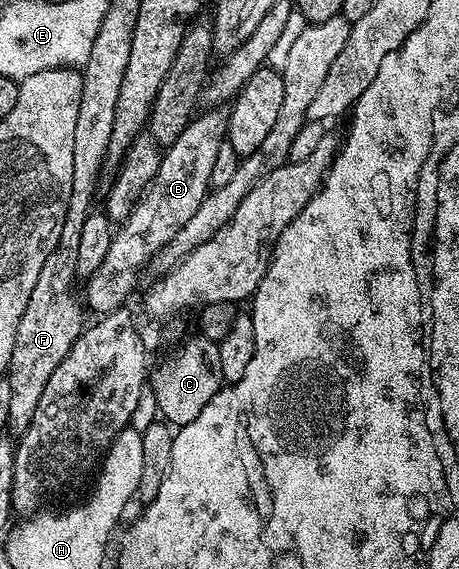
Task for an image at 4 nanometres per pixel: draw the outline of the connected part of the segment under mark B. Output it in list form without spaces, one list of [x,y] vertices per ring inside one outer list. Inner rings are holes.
[[[211,108],[208,114],[192,118],[185,132],[181,132],[175,143],[162,151],[157,176],[153,176],[149,188],[145,188],[137,208],[126,220],[118,223],[101,268],[85,282],[86,305],[91,305],[96,315],[111,314],[124,305],[123,301],[135,290],[139,273],[154,263],[162,249],[194,216],[197,208],[201,208],[201,200],[205,200],[211,190],[209,175],[213,173],[217,151],[227,140],[227,115],[226,109]]]

